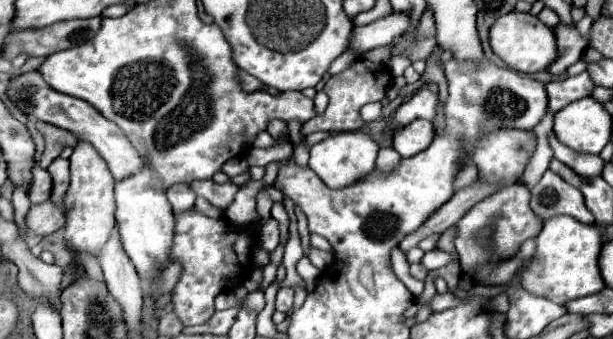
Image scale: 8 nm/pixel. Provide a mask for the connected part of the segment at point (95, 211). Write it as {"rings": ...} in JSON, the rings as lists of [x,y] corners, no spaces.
{"rings":[[[78,139],[74,153],[70,157],[70,187],[66,191],[64,203],[66,203],[66,233],[64,233],[64,241],[68,251],[72,253],[80,253],[80,251],[88,251],[98,255],[98,251],[102,249],[104,241],[108,241],[110,231],[114,227],[114,177],[106,165],[106,161],[96,153],[96,149]]]}

